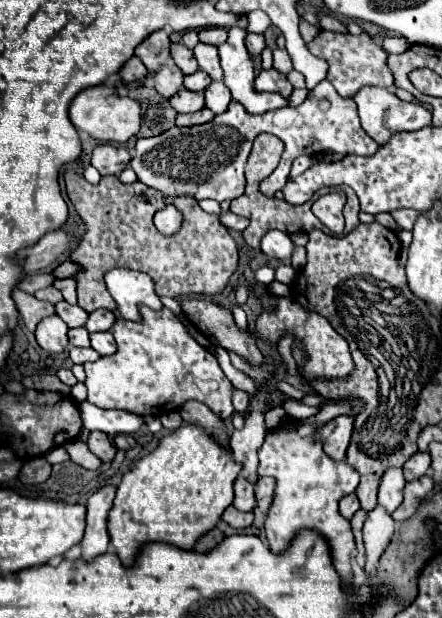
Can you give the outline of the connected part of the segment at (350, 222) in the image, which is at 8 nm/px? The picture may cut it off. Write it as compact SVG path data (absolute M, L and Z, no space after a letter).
M343 186L341 192L345 192L345 196L347 196L347 204L345 204L345 208L343 208L345 230L343 230L343 234L341 234L341 236L345 236L345 234L349 234L349 232L359 224L359 200L357 200L355 192L351 192L351 188L347 188L347 186Z

